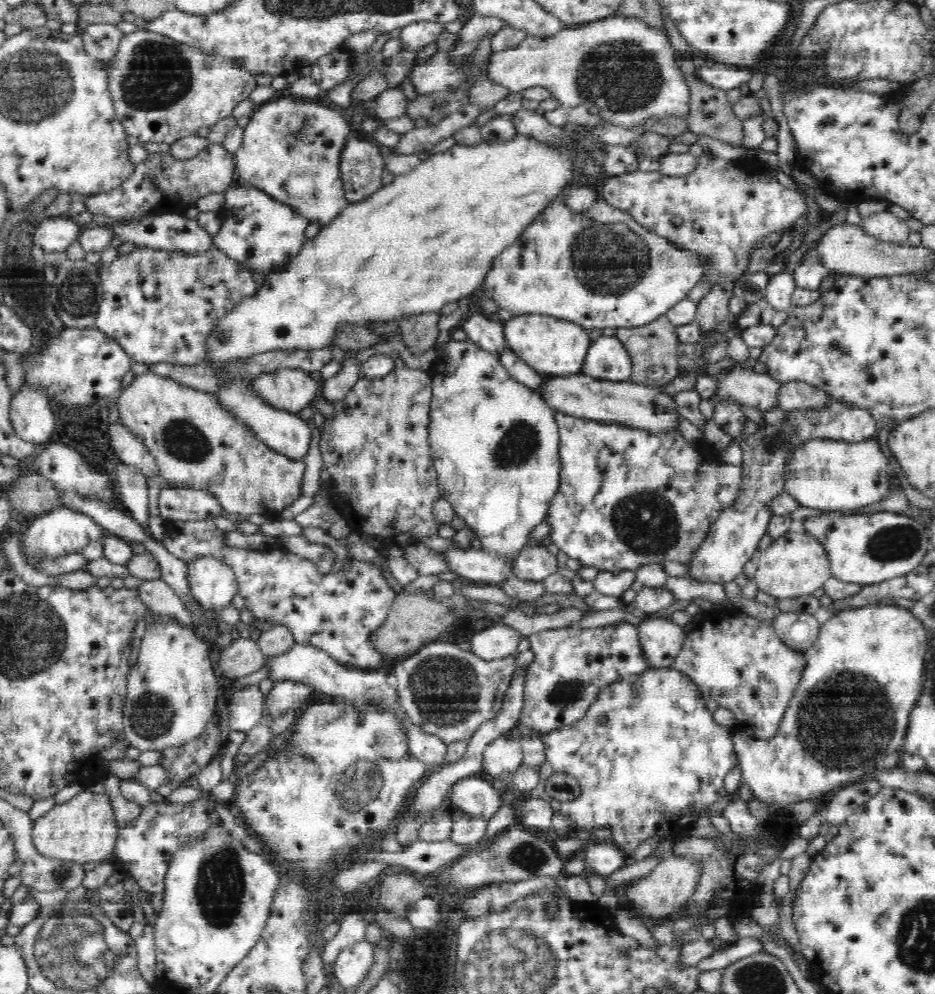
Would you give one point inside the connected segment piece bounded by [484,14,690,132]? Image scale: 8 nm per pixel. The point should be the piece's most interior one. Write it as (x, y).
(622, 59)

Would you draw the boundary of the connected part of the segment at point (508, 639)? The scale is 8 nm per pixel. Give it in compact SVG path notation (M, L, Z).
M496 621L491 626L472 634L470 638L471 652L487 661L513 656L520 639L524 636L516 627L506 626Z

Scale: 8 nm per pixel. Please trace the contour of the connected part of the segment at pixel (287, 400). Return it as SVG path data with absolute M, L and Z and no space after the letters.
M288 367L277 368L274 372L261 372L260 376L252 377L257 394L272 404L274 408L286 412L298 412L308 406L314 396L320 392L321 382L302 369Z

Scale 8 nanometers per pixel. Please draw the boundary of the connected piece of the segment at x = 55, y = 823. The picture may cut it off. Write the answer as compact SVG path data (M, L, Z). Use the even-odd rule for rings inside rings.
M86 787L68 802L54 805L42 818L33 822L32 828L31 840L34 841L35 852L39 856L88 868L113 852L121 829L116 825L116 816L108 794L99 787Z

